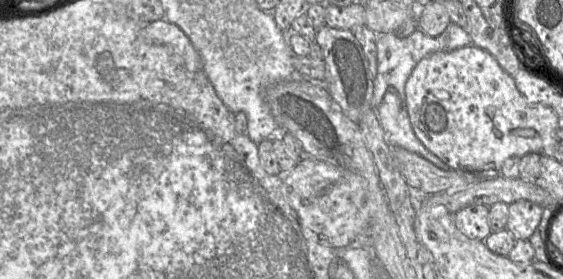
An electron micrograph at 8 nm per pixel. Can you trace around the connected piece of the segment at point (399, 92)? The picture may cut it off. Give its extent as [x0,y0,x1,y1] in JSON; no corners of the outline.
[374,23,471,162]

